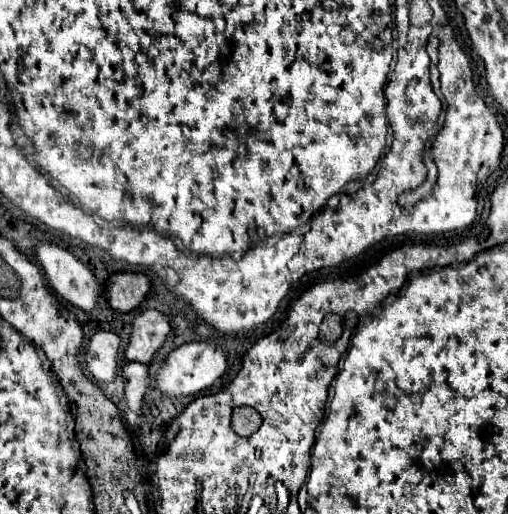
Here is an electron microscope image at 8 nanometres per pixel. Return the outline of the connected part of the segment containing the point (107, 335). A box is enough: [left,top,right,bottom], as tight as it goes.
[86,331,122,383]

